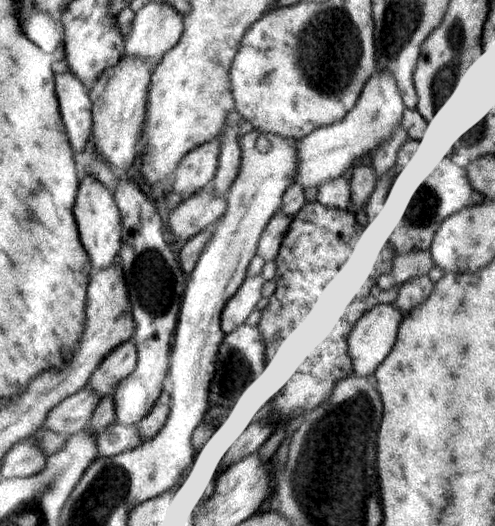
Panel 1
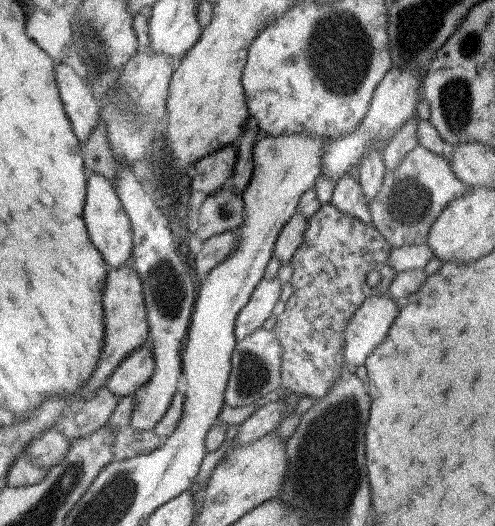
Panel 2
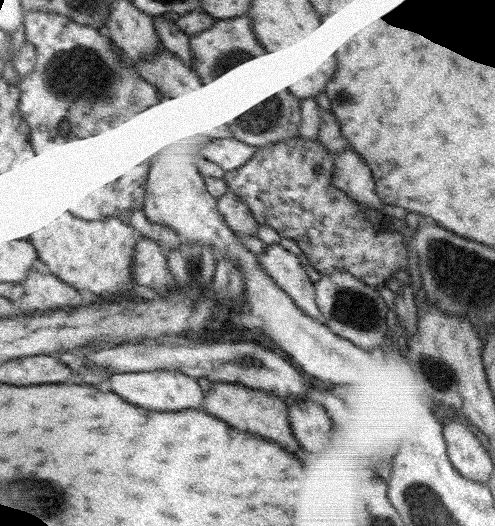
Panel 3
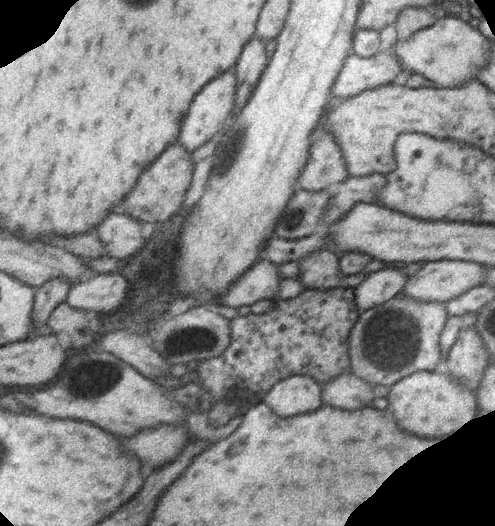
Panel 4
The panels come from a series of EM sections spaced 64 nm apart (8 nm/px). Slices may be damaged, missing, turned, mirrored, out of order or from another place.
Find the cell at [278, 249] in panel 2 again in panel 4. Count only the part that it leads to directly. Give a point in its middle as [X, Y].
[319, 272]

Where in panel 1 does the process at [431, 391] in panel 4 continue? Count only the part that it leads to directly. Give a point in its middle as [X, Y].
[467, 241]

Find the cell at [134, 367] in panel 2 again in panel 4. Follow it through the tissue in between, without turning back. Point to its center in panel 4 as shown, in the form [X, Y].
[121, 234]

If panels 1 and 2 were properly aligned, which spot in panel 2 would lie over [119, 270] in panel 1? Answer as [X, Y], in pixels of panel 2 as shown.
[131, 279]

